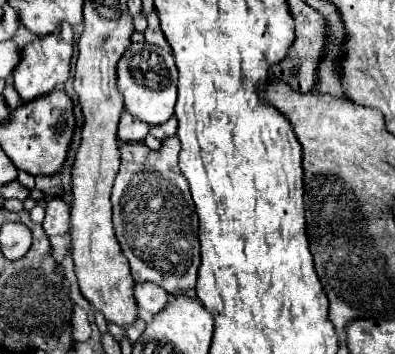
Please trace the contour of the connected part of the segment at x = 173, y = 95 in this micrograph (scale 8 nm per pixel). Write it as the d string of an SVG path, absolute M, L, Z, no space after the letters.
M131 44L117 64L119 90L125 98L125 110L147 124L163 124L173 116L177 102L177 68L173 54L157 44Z

